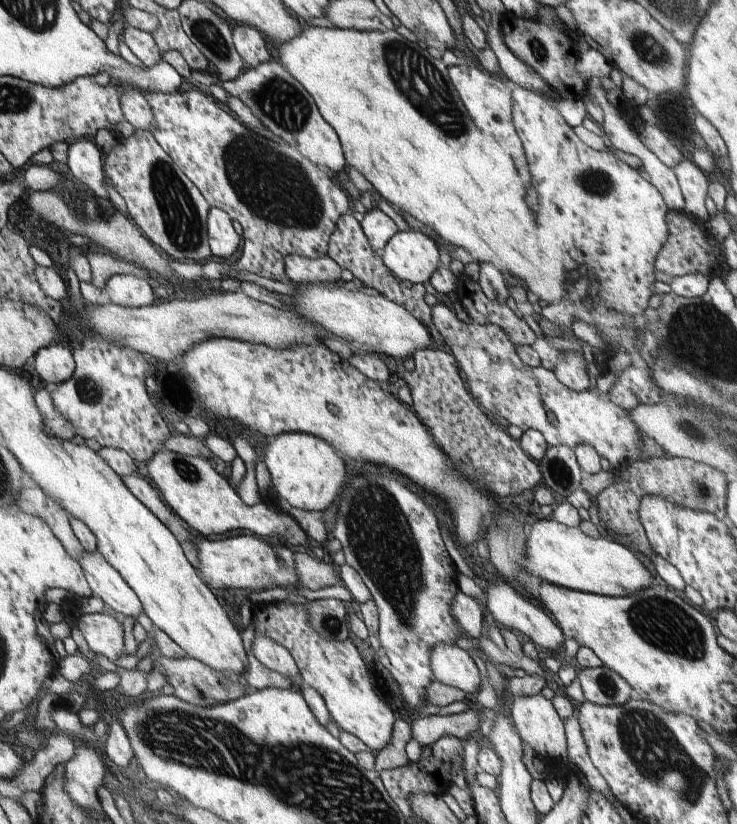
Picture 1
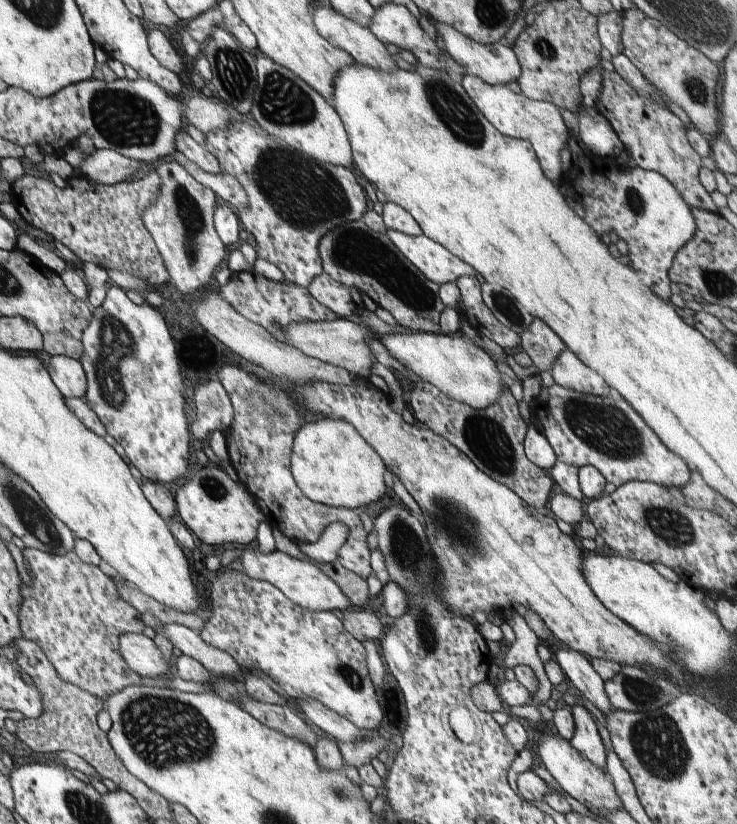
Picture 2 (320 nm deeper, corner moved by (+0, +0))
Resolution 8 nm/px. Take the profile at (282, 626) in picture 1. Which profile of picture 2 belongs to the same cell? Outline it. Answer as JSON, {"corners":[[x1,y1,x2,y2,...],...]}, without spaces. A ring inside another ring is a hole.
{"corners":[[224,570,218,574,206,571,205,575,210,580,212,616,199,636,206,644,230,654,241,669,264,672,288,694,290,700,300,697,317,699,326,708,350,720,354,726,362,730,379,730,383,715,366,666,364,644,344,628,340,618,331,611,301,608,270,582,254,580,240,570]]}

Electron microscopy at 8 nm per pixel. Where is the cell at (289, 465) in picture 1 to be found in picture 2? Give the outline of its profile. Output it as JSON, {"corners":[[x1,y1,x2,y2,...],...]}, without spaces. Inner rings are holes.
{"corners":[[332,418,304,424,294,436,292,474,300,492,326,506,365,508,386,493,386,466,354,426]]}

